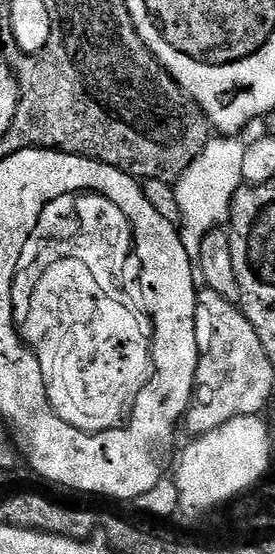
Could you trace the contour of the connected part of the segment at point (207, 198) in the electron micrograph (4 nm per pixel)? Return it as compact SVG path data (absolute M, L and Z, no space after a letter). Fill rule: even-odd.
M214 136L206 146L188 164L188 168L173 183L176 201L180 208L180 233L182 243L192 260L200 256L200 244L204 244L204 236L208 232L225 227L230 221L230 209L236 192L244 185L244 152L245 141L238 136Z

